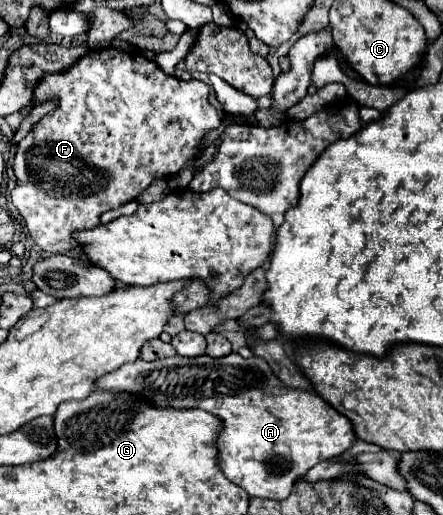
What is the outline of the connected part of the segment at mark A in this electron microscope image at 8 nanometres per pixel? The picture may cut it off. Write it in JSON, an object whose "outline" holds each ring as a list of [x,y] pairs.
{"outline":[[[228,353],[224,357],[166,357],[156,361],[144,361],[136,359],[134,363],[126,363],[120,369],[104,375],[98,385],[98,389],[114,389],[114,391],[128,391],[128,393],[140,393],[148,397],[156,407],[200,407],[206,411],[212,411],[224,421],[224,429],[218,439],[218,451],[220,451],[220,465],[224,475],[242,487],[252,497],[266,497],[266,499],[286,499],[292,491],[292,483],[302,477],[310,467],[314,467],[320,461],[334,459],[348,451],[354,441],[356,433],[352,429],[352,421],[344,415],[340,415],[336,409],[332,409],[328,403],[324,403],[316,393],[284,387],[280,379],[274,375],[274,371],[268,367],[268,363],[260,357],[240,357],[238,353]]]}

